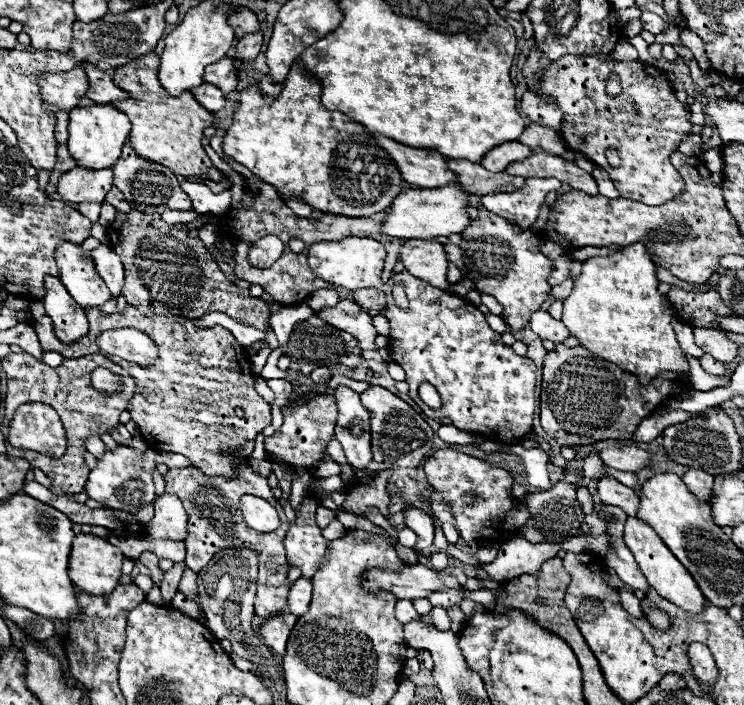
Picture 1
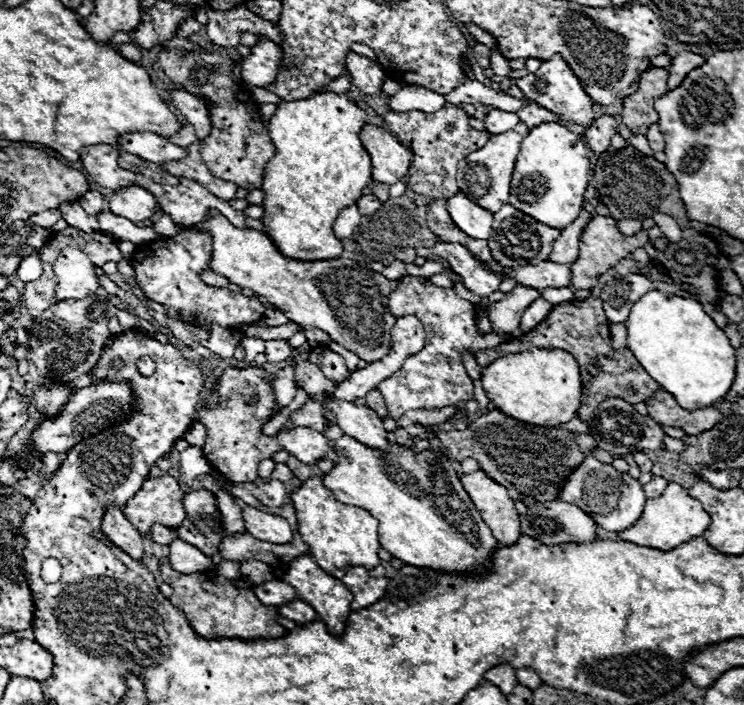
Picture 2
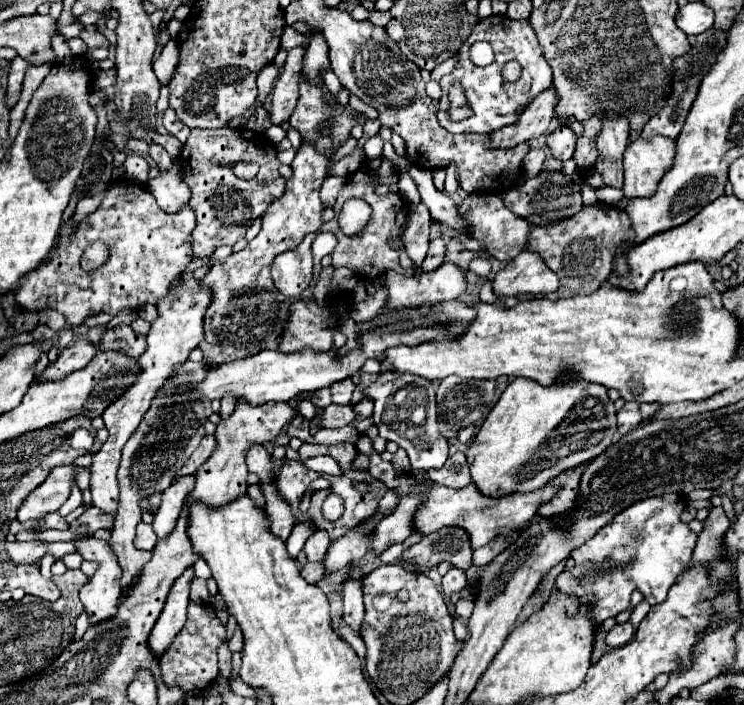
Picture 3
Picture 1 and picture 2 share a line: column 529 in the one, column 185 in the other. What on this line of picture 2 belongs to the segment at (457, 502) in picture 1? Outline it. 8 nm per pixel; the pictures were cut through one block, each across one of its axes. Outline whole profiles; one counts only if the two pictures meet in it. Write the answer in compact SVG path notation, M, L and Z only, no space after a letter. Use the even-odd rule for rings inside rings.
M168 474L148 478L124 506L124 516L146 536L150 536L152 524L176 530L186 520L182 498L184 490L176 478Z

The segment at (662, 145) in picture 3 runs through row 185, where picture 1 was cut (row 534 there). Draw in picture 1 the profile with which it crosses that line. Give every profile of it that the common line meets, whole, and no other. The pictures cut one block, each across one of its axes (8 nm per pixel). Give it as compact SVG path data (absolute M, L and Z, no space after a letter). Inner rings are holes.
M628 516L626 520L626 530L624 530L624 542L626 546L632 550L642 574L646 576L648 584L666 600L670 600L672 604L680 606L682 610L696 614L698 610L702 610L704 606L704 596L698 590L694 578L690 576L690 572L674 558L674 554L666 548L666 544L660 540L660 536L640 518L636 516Z

